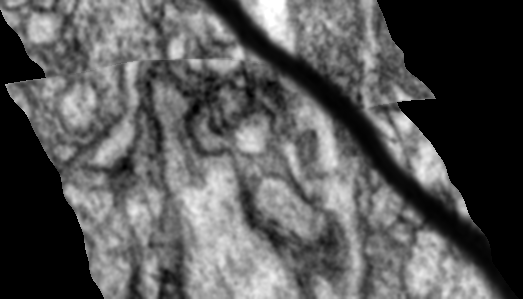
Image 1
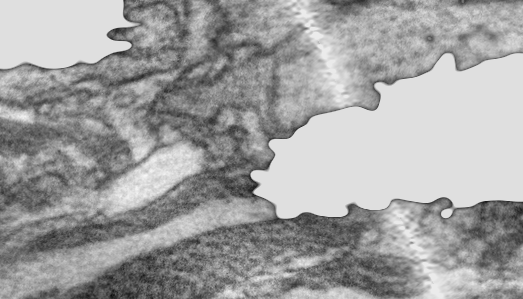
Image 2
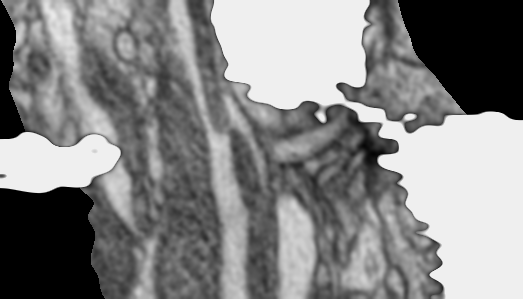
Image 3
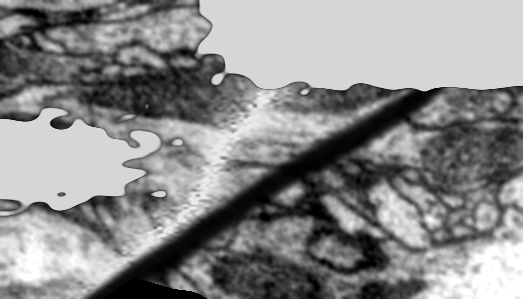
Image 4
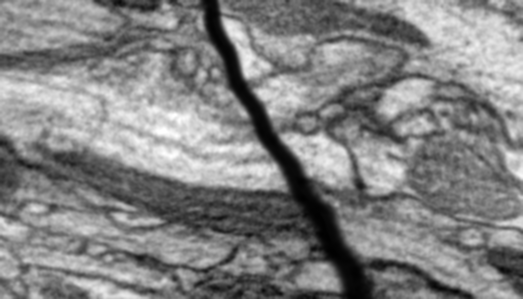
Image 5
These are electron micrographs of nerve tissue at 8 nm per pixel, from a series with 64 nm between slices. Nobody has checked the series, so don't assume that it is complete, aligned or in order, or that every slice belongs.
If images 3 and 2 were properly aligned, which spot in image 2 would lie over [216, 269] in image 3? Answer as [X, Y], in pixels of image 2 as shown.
[177, 247]

